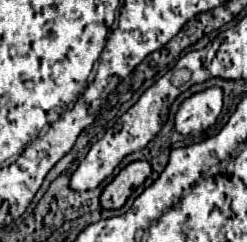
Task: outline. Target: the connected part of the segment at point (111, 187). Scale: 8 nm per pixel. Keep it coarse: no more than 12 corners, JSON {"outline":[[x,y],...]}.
{"outline":[[150,164],[124,166],[102,190],[100,204],[118,210],[150,176]]}

